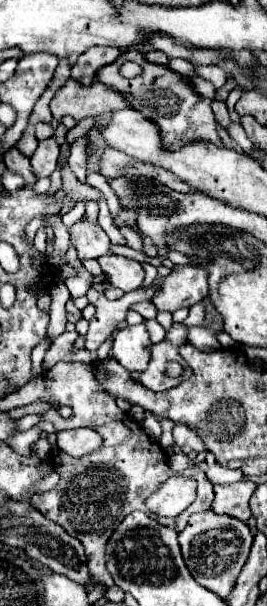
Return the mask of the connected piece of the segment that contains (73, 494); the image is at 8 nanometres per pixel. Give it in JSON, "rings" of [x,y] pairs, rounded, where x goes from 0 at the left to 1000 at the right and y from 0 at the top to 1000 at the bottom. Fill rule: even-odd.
{"rings":[[[221,596],[169,619],[169,635],[199,649],[206,662],[228,668],[273,672],[273,688],[236,691],[206,675],[161,682],[161,691],[184,691],[206,701],[206,715],[184,718],[191,748],[184,757],[221,781],[221,797],[169,814],[131,814],[131,840],[146,840],[176,856],[221,863],[266,886],[296,889],[318,903],[326,936],[348,959],[416,969],[423,955],[393,936],[393,896],[416,880],[438,873],[446,860],[491,843],[554,845],[543,823],[648,784],[625,764],[618,744],[596,731],[566,728],[536,711],[536,701],[498,695],[461,682],[416,652],[356,632],[356,619],[318,599]],[[333,705],[386,721],[386,734],[311,754],[266,754],[213,738],[213,715],[236,708]]]}

